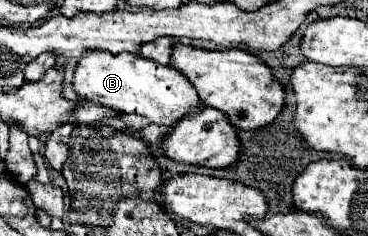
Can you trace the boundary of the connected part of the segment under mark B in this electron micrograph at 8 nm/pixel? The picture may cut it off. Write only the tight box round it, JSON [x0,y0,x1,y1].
[73,50,203,126]

